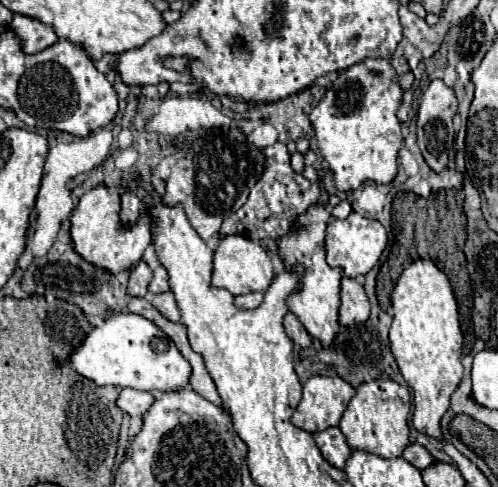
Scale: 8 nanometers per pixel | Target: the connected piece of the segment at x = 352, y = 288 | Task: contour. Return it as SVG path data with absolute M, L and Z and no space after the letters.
M342 278L342 304L340 304L340 324L342 326L354 326L362 324L370 316L370 302L364 292L364 286L360 286L352 278Z

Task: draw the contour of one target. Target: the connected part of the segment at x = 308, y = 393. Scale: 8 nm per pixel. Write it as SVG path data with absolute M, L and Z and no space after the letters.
M314 376L302 386L302 400L292 416L292 424L310 434L338 426L354 394L356 390L338 376Z

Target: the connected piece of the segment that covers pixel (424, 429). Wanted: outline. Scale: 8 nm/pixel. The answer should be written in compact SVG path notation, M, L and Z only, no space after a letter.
M416 260L410 264L402 276L396 282L396 288L392 292L392 308L394 308L394 322L390 326L390 350L398 362L398 368L408 382L408 386L414 390L414 414L412 424L418 432L436 438L438 442L444 442L440 420L450 408L450 396L456 390L460 378L463 377L463 366L460 364L462 356L462 332L458 322L458 306L454 292L450 288L448 276L430 260Z

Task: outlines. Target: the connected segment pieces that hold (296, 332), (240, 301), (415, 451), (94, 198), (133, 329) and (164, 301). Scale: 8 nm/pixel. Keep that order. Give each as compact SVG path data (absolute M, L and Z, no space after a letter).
M288 314L284 318L284 326L286 326L286 334L292 338L294 344L298 344L300 348L310 348L312 346L312 338L308 336L306 328L298 322L298 318L294 314Z
M250 292L250 294L244 294L244 296L236 296L236 298L234 298L234 304L236 304L240 310L258 308L258 306L262 304L262 292Z
M410 444L406 450L404 450L404 458L410 462L410 464L414 464L418 470L426 470L426 468L430 468L436 460L432 458L432 454L424 448L424 446L420 446L420 444Z
M96 186L80 198L70 218L72 222L70 238L72 238L72 244L78 256L82 256L88 264L94 264L96 268L102 268L114 274L122 270L130 270L134 264L138 264L142 260L144 250L152 242L150 224L146 216L142 216L136 226L126 228L120 224L118 212L120 212L120 196L112 194L106 186Z
M110 312L104 326L90 330L86 340L72 352L70 364L78 374L94 380L98 386L110 384L146 392L174 392L186 388L192 372L188 360L156 324L138 314L118 312Z
M162 292L162 294L150 296L150 304L152 304L162 316L166 316L168 320L180 322L180 310L178 310L178 306L176 306L176 300L174 300L174 294L172 294L172 292Z

